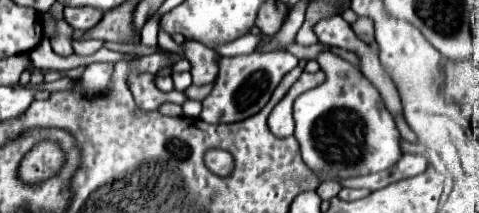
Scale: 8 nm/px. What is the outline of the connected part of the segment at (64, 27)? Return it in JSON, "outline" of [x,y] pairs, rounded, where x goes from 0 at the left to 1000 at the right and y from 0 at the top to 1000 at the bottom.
{"outline":[[[117,94],[117,150],[113,150],[113,174],[104,188],[109,230],[117,254],[142,263],[142,254],[154,249],[150,225],[152,146],[152,131],[138,113],[138,94]]]}

